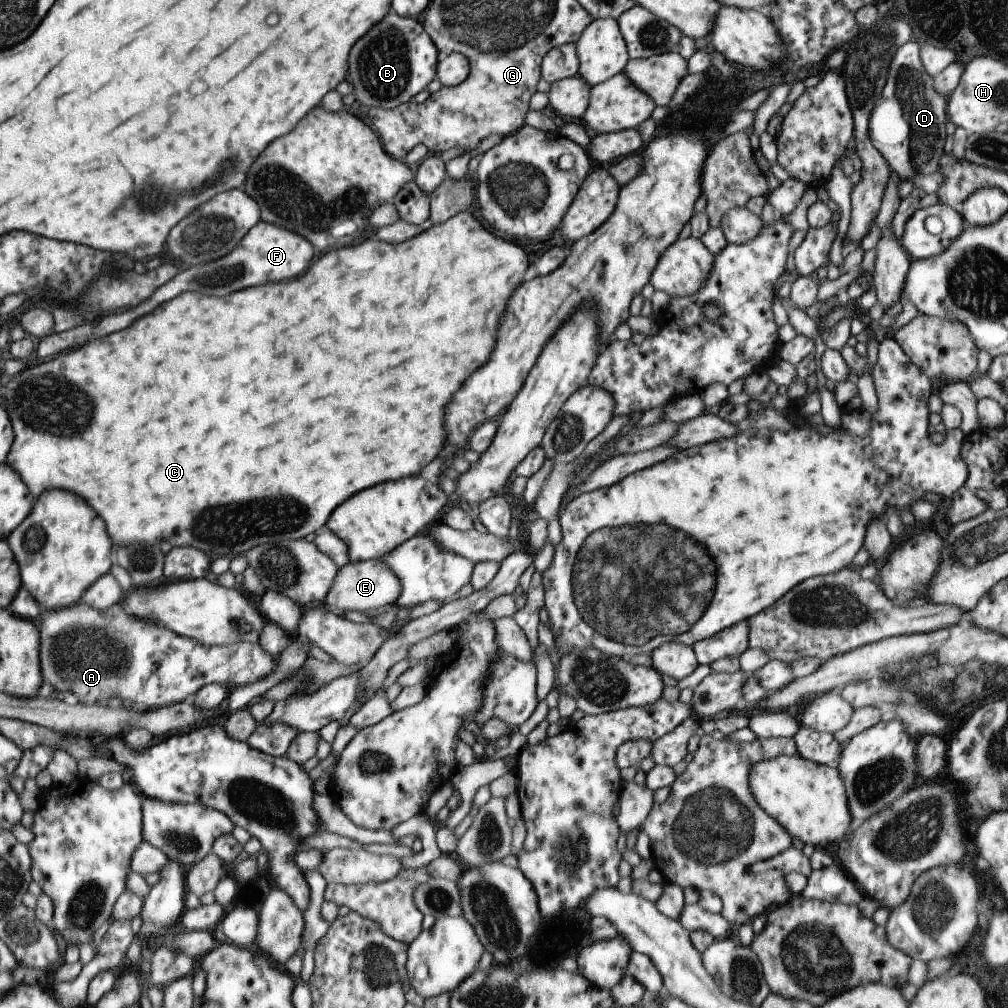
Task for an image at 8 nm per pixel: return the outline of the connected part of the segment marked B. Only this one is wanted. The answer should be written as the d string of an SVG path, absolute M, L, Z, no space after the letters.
M390 12L372 26L352 48L348 60L348 82L358 102L370 108L393 109L406 104L436 78L441 55L422 23Z

